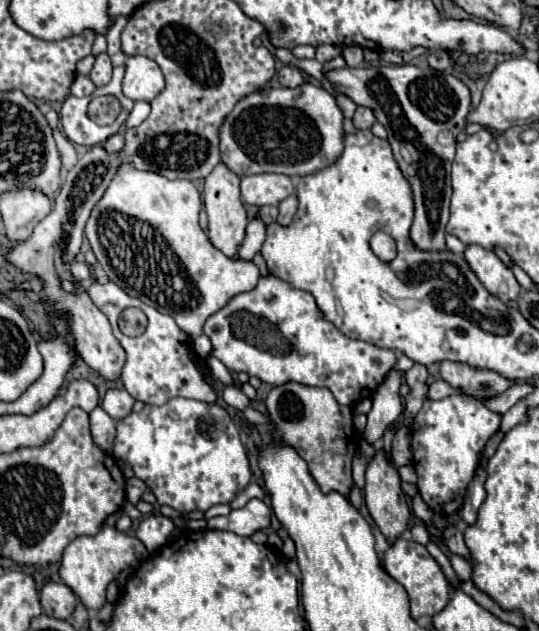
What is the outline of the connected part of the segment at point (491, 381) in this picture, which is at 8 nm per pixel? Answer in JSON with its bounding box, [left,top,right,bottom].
[439,361,513,401]

